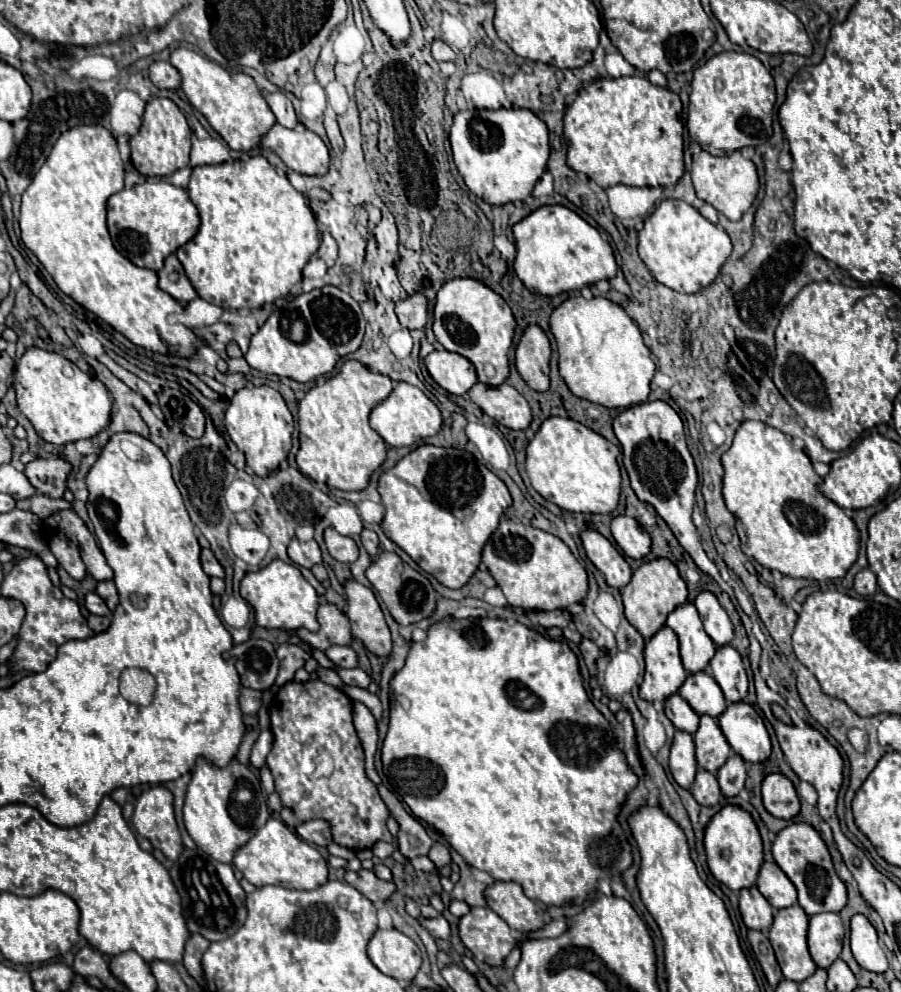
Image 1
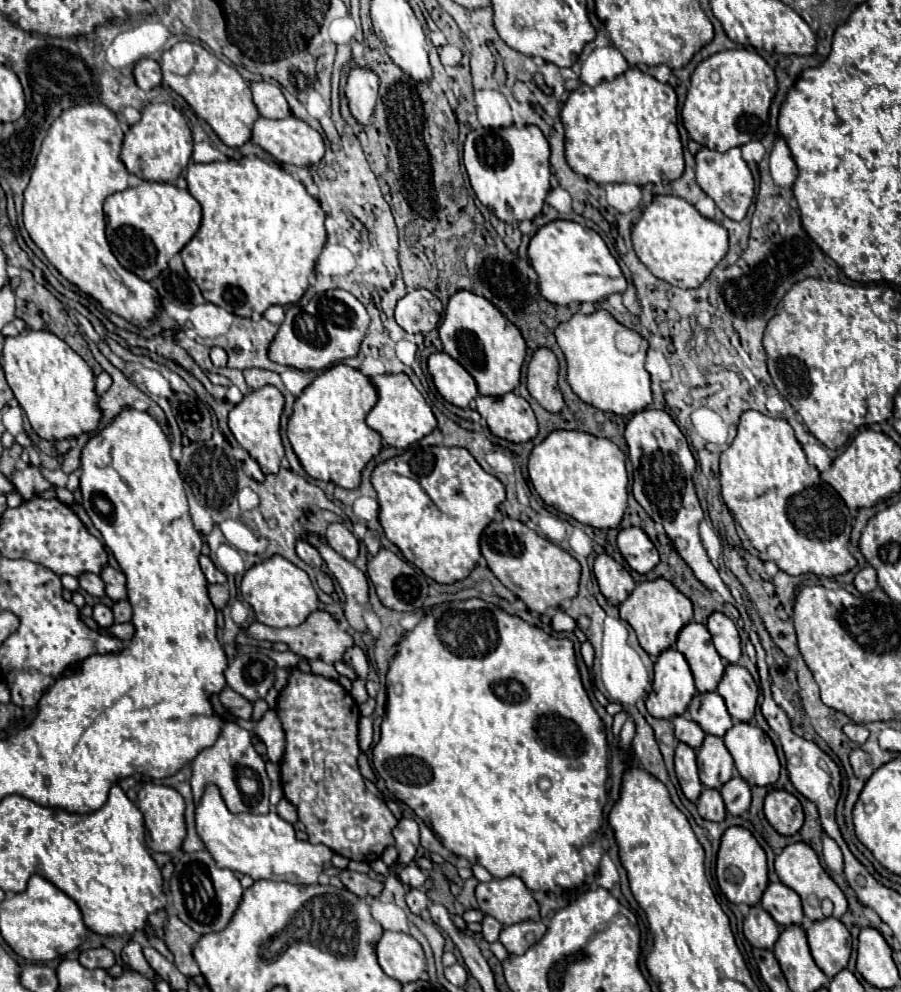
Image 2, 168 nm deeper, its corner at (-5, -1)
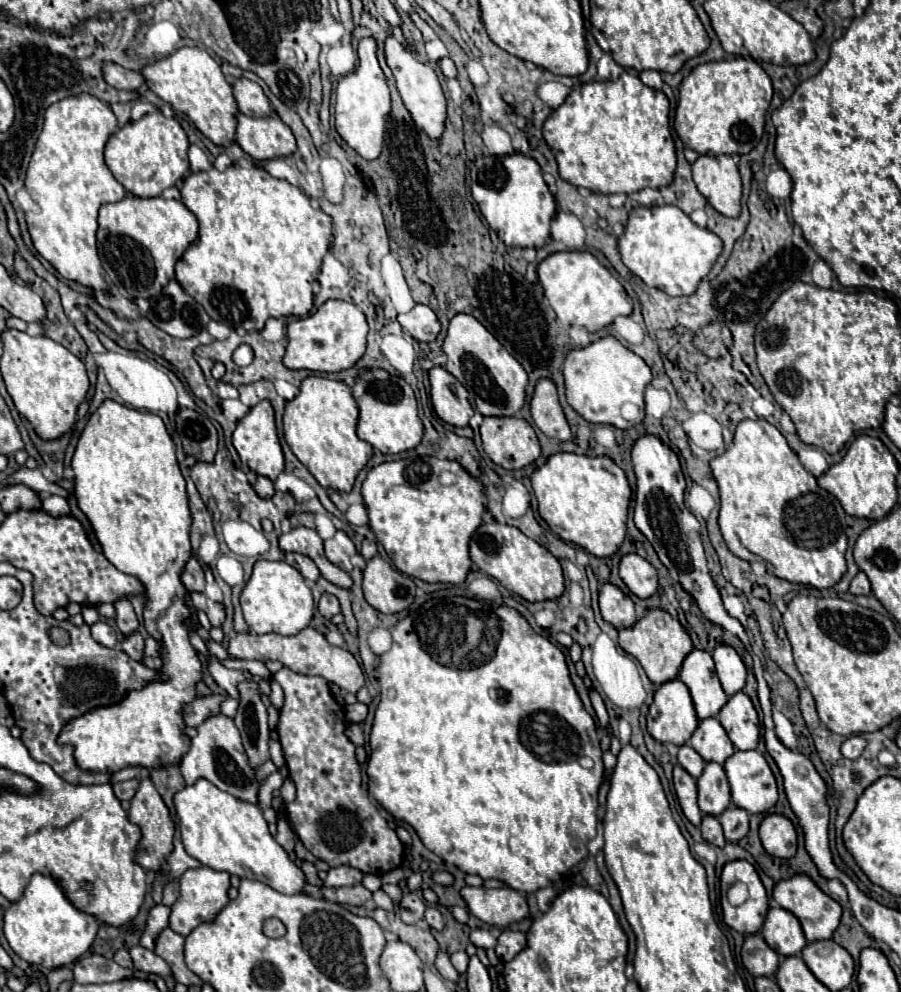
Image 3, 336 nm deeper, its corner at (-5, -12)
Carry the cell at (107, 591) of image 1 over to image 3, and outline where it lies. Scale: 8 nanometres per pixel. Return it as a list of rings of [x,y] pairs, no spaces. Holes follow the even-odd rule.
[[[133,632],[131,636],[123,636],[119,644],[121,644],[123,652],[127,652],[133,660],[141,660],[141,656],[143,656],[143,636],[139,632]]]

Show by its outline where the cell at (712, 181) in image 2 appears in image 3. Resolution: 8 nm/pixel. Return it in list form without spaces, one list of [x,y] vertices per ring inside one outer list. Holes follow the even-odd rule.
[[[699,156],[693,164],[693,180],[719,214],[739,216],[743,186],[731,156]]]

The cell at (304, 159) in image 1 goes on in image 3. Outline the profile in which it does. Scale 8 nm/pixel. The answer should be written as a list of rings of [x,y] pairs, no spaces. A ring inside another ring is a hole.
[[[237,114],[235,142],[255,160],[285,158],[295,152],[295,136],[279,116],[249,118]]]

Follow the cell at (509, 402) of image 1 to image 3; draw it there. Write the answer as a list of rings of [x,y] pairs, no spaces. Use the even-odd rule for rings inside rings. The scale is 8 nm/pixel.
[[[485,416],[481,438],[487,456],[507,470],[523,468],[541,454],[537,434],[525,418]]]

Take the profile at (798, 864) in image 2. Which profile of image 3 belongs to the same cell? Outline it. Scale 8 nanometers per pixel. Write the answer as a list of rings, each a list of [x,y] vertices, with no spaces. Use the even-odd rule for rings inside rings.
[[[797,874],[797,876],[789,878],[789,880],[777,882],[775,888],[773,888],[773,898],[779,902],[781,908],[793,912],[799,918],[801,928],[805,932],[805,938],[809,942],[831,938],[833,932],[839,926],[839,920],[841,920],[841,906],[839,906],[839,902],[835,902],[831,896],[827,896],[807,874]]]

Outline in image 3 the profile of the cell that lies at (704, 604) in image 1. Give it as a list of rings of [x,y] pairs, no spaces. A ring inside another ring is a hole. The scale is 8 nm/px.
[[[717,644],[713,650],[713,660],[715,660],[715,672],[721,680],[725,694],[731,696],[731,694],[743,690],[747,668],[745,668],[741,656],[737,654],[737,650],[727,644]]]

